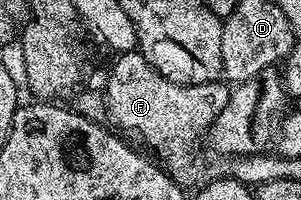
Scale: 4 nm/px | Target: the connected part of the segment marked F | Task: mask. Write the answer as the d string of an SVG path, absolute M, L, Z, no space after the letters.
M139 51L122 53L115 59L117 61L108 73L106 92L106 113L110 121L112 117L111 124L117 130L125 129L120 130L125 134L137 133L156 152L155 160L173 178L180 179L192 165L192 148L199 141L201 144L202 134L216 118L218 111L226 107L229 86L220 81L197 85L179 85L168 81Z

